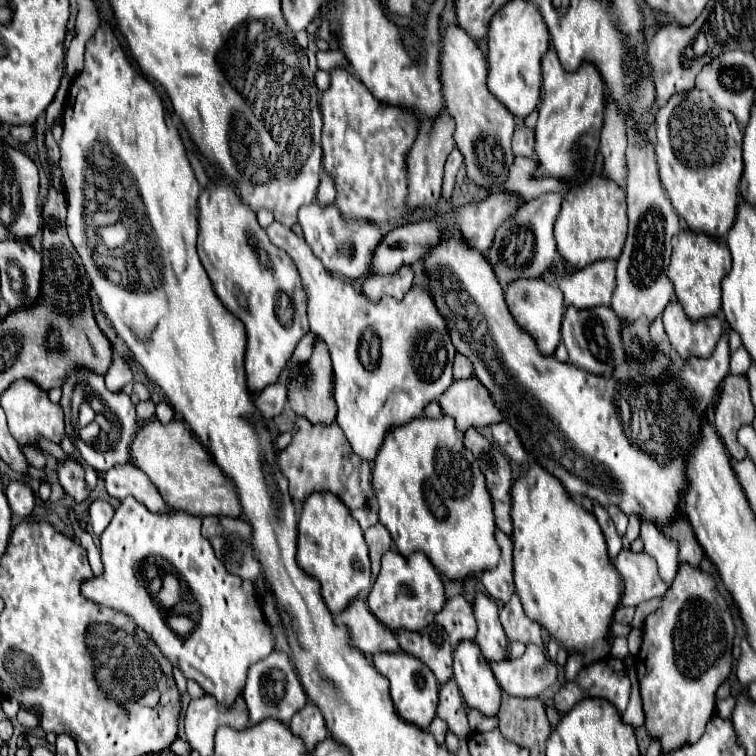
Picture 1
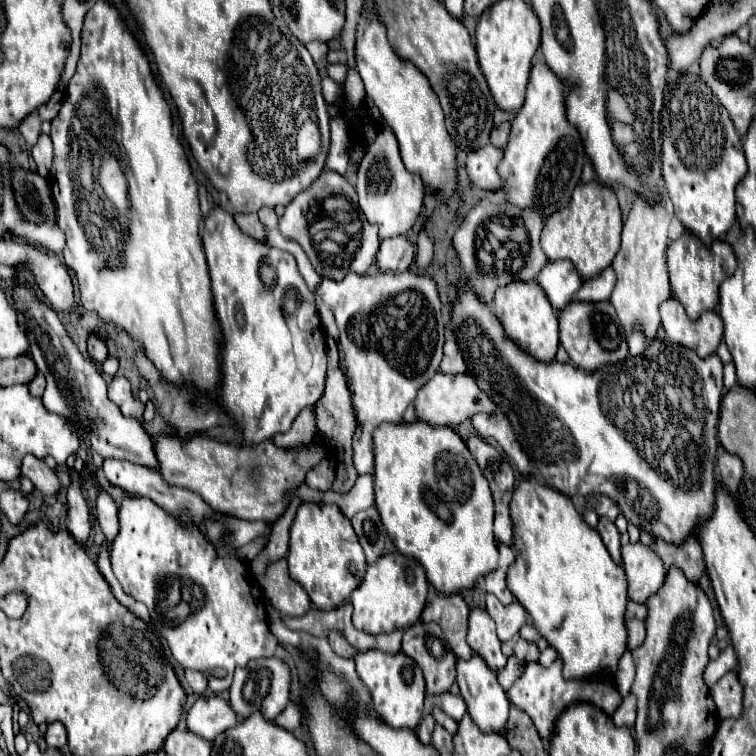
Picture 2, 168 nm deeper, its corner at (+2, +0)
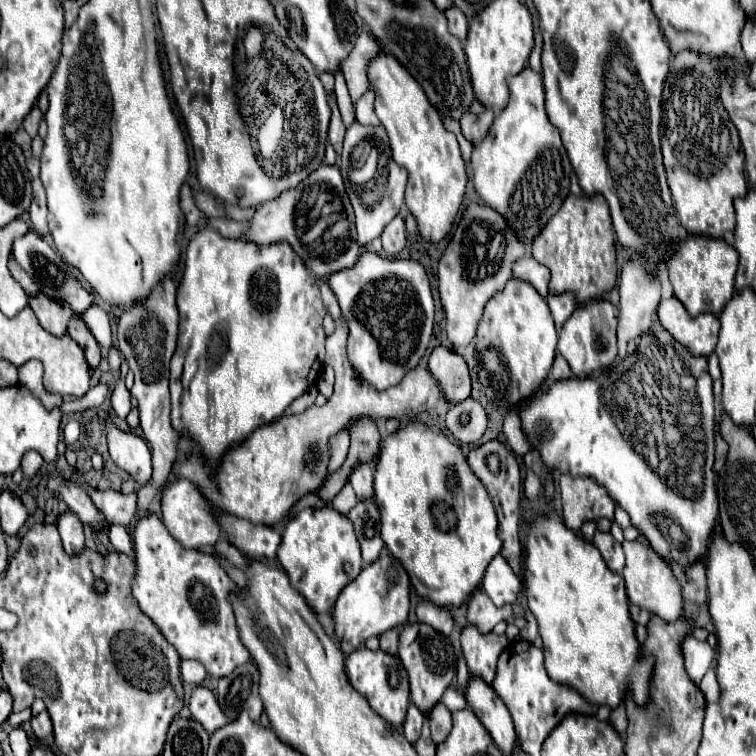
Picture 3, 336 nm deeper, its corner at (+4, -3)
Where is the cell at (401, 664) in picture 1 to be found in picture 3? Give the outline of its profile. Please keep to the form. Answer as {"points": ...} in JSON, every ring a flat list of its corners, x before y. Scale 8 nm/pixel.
{"points":[[360,648,346,656,346,672,352,686,360,686,360,694,374,702,374,712,382,716,392,726,402,726,406,718,406,710,410,706,410,682,406,678,406,668,396,656,384,654,382,650,368,650]]}

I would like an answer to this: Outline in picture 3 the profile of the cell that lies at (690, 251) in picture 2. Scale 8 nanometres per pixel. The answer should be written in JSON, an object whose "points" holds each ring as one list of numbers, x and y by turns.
{"points":[[688,236,678,244,674,258,668,260,668,276,674,288,674,296,686,306,688,314,720,312,724,304,732,298,734,274,738,268,738,252,718,238]]}

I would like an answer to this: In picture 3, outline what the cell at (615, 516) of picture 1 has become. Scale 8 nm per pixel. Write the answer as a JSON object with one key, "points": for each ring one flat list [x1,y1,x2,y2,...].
{"points":[[560,476,562,488,562,516,570,530,578,532,586,520,614,519,614,501,604,486,592,478]]}

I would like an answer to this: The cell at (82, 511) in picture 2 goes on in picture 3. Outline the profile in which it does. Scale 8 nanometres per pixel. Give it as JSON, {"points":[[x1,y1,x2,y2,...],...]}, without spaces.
{"points":[[64,512,58,516,58,532,68,554,80,554,84,550,84,526,78,522,74,512]]}

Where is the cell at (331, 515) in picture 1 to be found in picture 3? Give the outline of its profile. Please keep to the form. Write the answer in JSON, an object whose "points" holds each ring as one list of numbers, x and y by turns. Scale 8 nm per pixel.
{"points":[[324,506,316,510,306,508,294,520,290,520,282,534,282,544,278,548,278,560,284,572,288,574,290,584,306,598,308,606,316,614,330,612,334,608,334,598,338,598,338,590,342,590,342,586,346,586,346,582,350,582,350,578,356,578,362,570,360,546,358,546,352,522,344,514,336,512,332,506]]}

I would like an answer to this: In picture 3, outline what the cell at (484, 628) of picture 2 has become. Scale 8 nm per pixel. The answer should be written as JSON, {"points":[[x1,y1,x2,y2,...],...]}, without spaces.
{"points":[[466,626,460,636,462,652,468,664,468,670,472,676,482,676,488,684,492,684,496,674,496,662,502,650,508,646,506,636,490,634,478,634,474,626]]}

